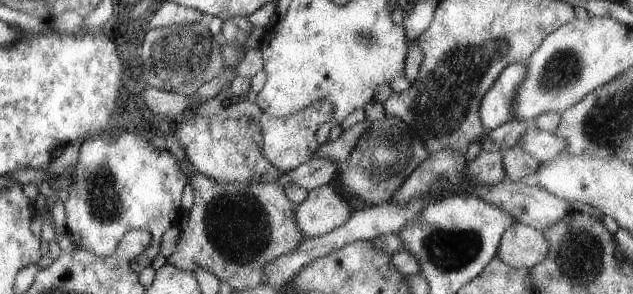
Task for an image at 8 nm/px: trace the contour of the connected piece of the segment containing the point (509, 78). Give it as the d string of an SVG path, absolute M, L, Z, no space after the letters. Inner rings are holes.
M525 61L510 64L484 94L479 108L479 118L484 128L483 137L487 137L488 132L496 130L502 124L514 120L512 96L526 76L526 66L528 64Z

